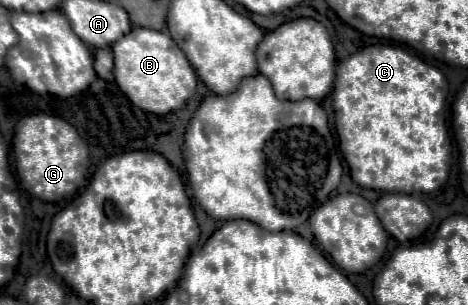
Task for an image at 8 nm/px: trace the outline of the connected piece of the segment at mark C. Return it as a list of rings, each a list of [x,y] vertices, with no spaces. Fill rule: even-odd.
[[[369,45],[339,62],[333,87],[333,109],[339,149],[349,165],[351,179],[365,189],[389,193],[431,193],[439,189],[447,181],[451,153],[443,119],[445,97],[447,83],[443,73],[400,46]]]

